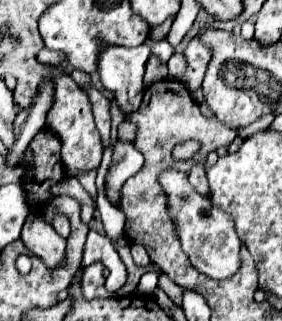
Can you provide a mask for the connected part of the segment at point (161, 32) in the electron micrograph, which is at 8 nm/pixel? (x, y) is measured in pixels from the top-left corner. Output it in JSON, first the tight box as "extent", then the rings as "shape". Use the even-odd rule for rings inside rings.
{"extent":[149,18,174,41],"shape":[[[168,18],[164,23],[159,26],[150,29],[149,39],[153,41],[159,41],[166,37],[168,34],[174,18]]]}

